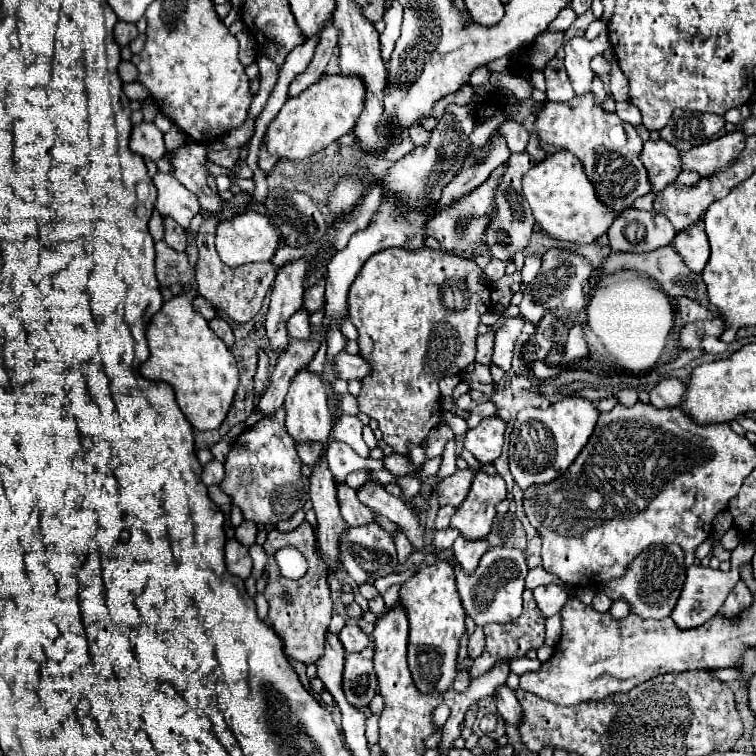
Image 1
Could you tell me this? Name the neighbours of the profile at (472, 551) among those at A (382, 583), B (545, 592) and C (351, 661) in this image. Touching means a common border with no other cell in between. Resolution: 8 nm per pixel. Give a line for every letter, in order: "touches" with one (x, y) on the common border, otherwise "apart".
A: apart
B: apart
C: apart

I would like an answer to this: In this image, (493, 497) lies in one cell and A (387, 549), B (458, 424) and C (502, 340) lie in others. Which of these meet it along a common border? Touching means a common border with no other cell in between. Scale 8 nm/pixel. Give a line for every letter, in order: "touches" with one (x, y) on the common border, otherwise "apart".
A: apart
B: apart
C: apart

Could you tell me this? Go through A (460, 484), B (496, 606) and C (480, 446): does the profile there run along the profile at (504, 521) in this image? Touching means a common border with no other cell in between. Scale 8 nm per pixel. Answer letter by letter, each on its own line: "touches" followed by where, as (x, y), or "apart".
A: apart
B: touches (507, 546)
C: apart

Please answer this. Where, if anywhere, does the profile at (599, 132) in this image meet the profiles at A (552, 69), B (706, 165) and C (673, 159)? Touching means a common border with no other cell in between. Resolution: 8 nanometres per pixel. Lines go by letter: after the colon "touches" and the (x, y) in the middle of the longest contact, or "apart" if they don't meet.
A: touches (560, 101)
B: apart
C: touches (645, 167)

